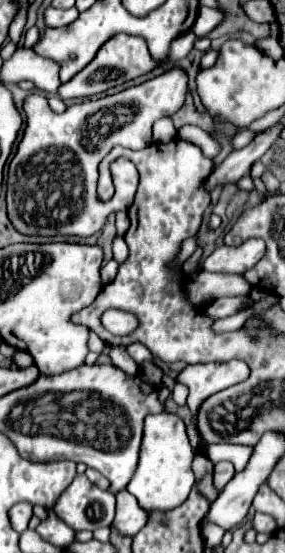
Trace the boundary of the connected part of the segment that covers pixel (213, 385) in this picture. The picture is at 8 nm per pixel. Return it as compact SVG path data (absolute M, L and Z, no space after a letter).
M229 360L223 364L221 362L191 364L179 372L177 382L185 384L189 388L187 406L191 410L191 424L187 426L187 430L189 430L191 446L197 454L205 454L207 446L209 446L201 438L201 432L197 430L197 410L201 408L201 402L205 402L205 398L209 398L229 386L243 382L247 376L249 376L249 366L241 360Z

